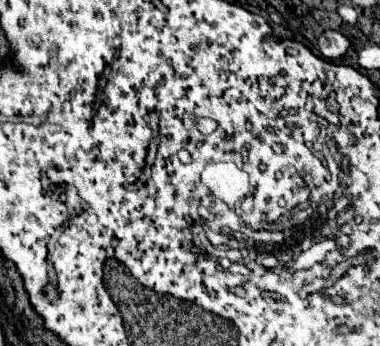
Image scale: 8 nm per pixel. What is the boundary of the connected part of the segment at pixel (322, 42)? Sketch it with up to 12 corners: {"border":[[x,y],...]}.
{"border":[[335,30],[319,36],[319,52],[329,60],[345,56],[351,38]]}

